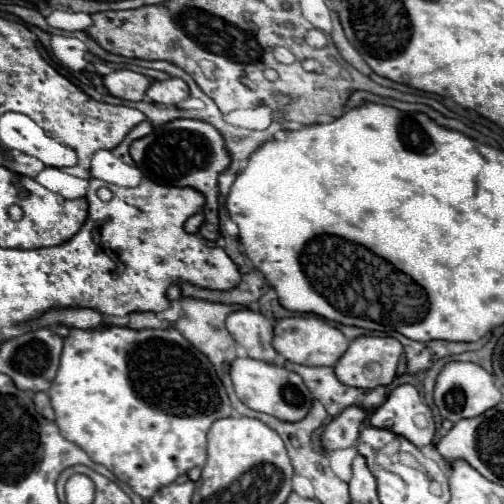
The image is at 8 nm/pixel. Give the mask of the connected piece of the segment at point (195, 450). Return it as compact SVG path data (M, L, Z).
M104 324L100 328L72 328L70 334L64 338L64 350L62 350L62 358L60 358L60 368L58 374L52 382L52 388L48 390L54 414L56 414L56 424L60 428L60 434L74 442L76 446L84 448L84 452L88 452L88 456L106 466L110 472L114 472L114 476L122 482L126 482L138 496L142 496L144 500L148 500L158 488L172 484L178 476L188 474L192 468L196 466L204 466L206 460L206 434L208 428L212 426L212 422L220 420L220 418L230 418L232 416L232 404L230 398L224 390L224 384L220 382L214 366L210 364L210 360L196 350L176 328L144 328L144 330L132 330L126 326L114 326L114 324Z

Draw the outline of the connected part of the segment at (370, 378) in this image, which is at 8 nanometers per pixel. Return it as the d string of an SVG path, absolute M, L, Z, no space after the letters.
M360 336L352 340L350 348L344 352L344 356L336 362L334 372L336 378L354 388L376 388L376 386L388 386L398 370L398 360L402 356L402 344L396 338L380 338L380 336Z

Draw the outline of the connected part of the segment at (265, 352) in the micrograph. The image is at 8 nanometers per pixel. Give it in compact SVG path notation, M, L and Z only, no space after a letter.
M238 310L226 318L226 328L232 338L246 348L248 356L254 360L274 362L276 350L272 348L274 324L270 318L258 310Z

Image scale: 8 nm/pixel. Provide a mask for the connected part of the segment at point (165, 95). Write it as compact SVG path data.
M168 78L168 80L162 80L162 82L152 82L152 86L148 88L146 94L156 104L176 106L190 96L190 90L188 90L188 84L184 80Z

